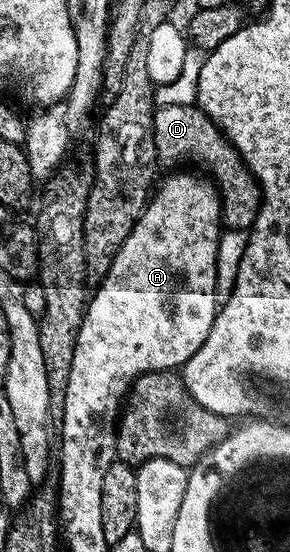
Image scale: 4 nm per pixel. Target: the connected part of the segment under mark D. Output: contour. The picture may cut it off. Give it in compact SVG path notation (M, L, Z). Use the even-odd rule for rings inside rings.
M196 103L189 105L161 106L153 113L153 141L157 147L158 161L194 160L202 164L221 197L221 218L226 229L248 233L261 209L261 188L241 161L241 155L220 132L215 122Z

